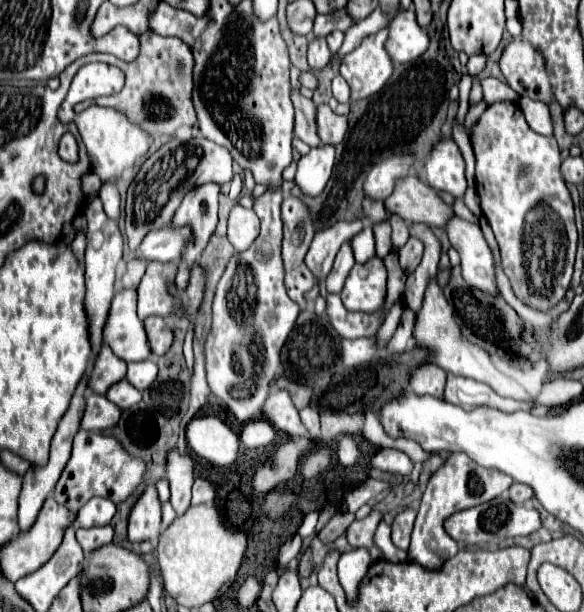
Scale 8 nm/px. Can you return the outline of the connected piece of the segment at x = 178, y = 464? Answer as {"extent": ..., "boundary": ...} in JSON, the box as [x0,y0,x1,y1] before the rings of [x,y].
{"extent":[166,448,194,516],"boundary":[[[178,448],[170,450],[166,480],[170,482],[170,502],[180,516],[190,506],[190,488],[194,482],[194,458],[190,454],[180,454]]]}

